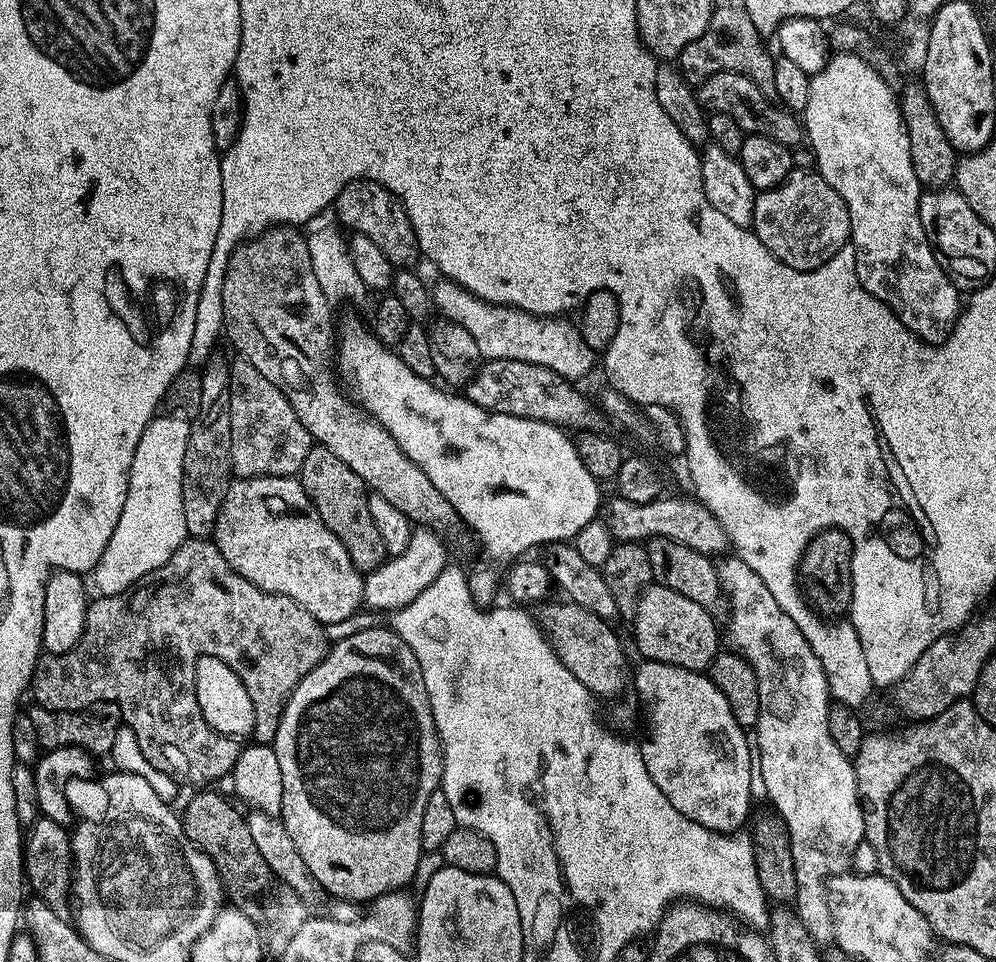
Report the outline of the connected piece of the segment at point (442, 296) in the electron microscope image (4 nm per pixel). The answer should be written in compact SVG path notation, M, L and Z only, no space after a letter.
M440 278L437 281L436 288L434 284L430 295L439 315L443 319L458 322L462 330L470 333L484 360L530 362L534 366L552 370L569 382L582 379L591 370L592 363L595 360L597 363L597 353L583 341L575 323L567 324L567 319L564 318L531 316L528 312L509 308L507 304L488 304L457 286L453 280Z

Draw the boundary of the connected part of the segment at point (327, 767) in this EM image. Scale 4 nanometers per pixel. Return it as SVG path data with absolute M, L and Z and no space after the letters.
M388 626L364 628L335 641L324 653L320 664L314 666L310 674L306 674L296 683L296 688L284 701L284 712L280 715L274 747L278 754L278 767L282 769L282 810L279 817L283 820L298 854L302 854L302 862L306 862L306 870L310 870L313 881L319 887L321 884L329 892L329 897L355 902L371 902L387 892L407 889L408 883L412 884L416 879L422 853L422 814L426 811L426 802L430 802L430 794L441 787L444 774L440 735L436 733L430 698L426 694L426 682L422 678L422 666L418 666L414 650L410 650L410 646L406 646L398 633Z

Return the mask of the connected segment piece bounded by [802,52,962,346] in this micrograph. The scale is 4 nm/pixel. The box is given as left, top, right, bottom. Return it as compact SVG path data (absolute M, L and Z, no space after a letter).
M836 52L829 55L827 62L822 66L822 70L811 73L810 99L806 101L806 110L802 113L802 123L806 133L807 147L812 147L812 152L816 155L815 171L820 172L822 178L826 178L826 182L830 182L830 186L834 186L834 190L838 190L842 202L846 202L846 210L850 214L850 230L852 231L850 242L856 248L856 273L862 282L862 286L870 295L883 302L916 335L917 340L933 346L944 343L954 330L956 317L962 311L961 289L953 284L952 279L942 270L942 266L926 238L926 230L922 230L922 218L920 217L922 186L918 182L918 174L914 174L914 162L910 162L910 138L906 138L906 126L902 122L900 101L893 85L885 82L874 70L874 66L870 66L862 58L853 56L850 52Z

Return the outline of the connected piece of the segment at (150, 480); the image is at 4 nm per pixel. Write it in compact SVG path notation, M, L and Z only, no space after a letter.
M160 414L138 438L118 526L114 526L114 534L110 534L110 542L106 542L106 550L102 550L94 569L95 591L99 595L113 596L135 588L143 576L158 570L189 539L186 514L182 514L182 466L191 429L189 421Z

